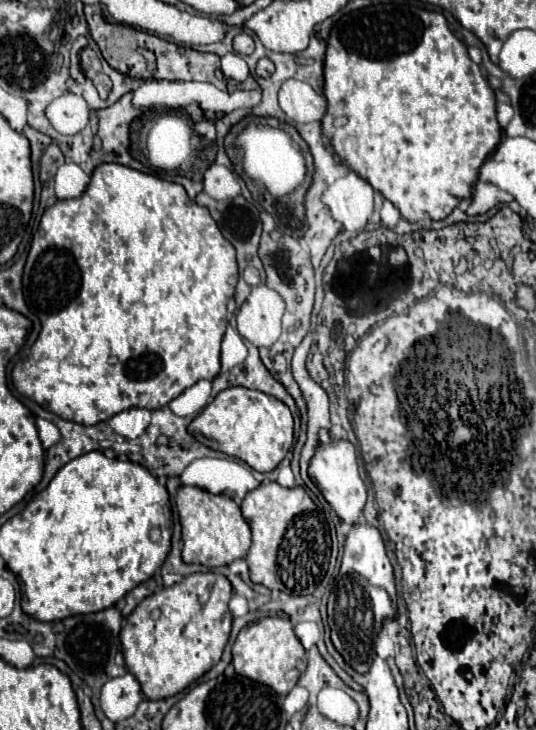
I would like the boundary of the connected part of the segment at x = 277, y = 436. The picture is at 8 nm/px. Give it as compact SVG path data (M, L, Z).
M228 387L188 425L188 433L210 449L238 457L252 469L266 473L278 467L294 441L294 419L290 409L278 399L246 387Z

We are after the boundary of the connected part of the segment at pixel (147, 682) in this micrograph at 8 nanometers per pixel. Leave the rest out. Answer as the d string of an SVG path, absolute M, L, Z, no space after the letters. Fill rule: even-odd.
M194 573L184 577L174 587L166 587L150 597L146 597L128 617L120 631L122 655L126 669L136 675L142 693L146 699L166 699L190 683L200 679L206 671L210 671L222 657L222 651L230 637L232 615L228 609L228 601L232 597L232 585L224 575L218 573Z

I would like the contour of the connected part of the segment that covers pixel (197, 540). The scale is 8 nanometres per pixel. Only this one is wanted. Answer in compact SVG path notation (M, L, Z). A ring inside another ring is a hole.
M180 487L176 495L176 507L182 525L182 561L198 563L204 567L222 567L236 559L244 559L252 535L244 521L240 507L226 495L212 495L198 487Z

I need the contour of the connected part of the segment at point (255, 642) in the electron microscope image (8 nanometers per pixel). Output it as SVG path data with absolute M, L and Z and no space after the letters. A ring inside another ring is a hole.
M264 617L256 623L246 625L234 645L232 645L232 665L238 675L244 675L252 681L258 681L262 685L272 687L278 695L286 695L292 685L298 681L298 677L306 671L306 651L298 637L294 635L294 627L290 619L284 617ZM298 669L298 675L294 681L290 681L288 671Z

